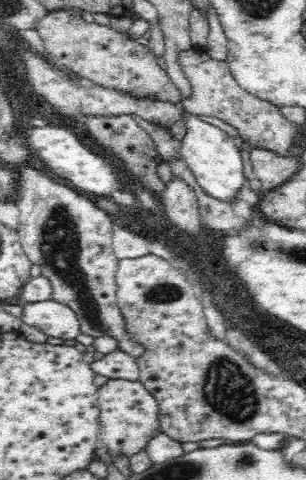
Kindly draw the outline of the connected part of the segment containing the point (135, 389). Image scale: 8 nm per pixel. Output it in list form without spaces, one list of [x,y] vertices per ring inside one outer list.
[[[112,378],[98,387],[97,395],[99,396],[100,451],[108,451],[113,456],[125,454],[126,457],[146,452],[148,440],[161,432],[157,426],[157,418],[155,418],[157,410],[151,394],[140,385],[139,381]]]

